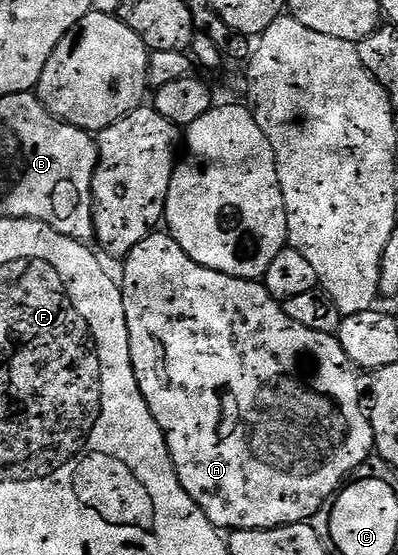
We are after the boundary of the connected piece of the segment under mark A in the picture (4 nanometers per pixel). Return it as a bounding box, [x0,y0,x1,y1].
[121,232,375,531]

